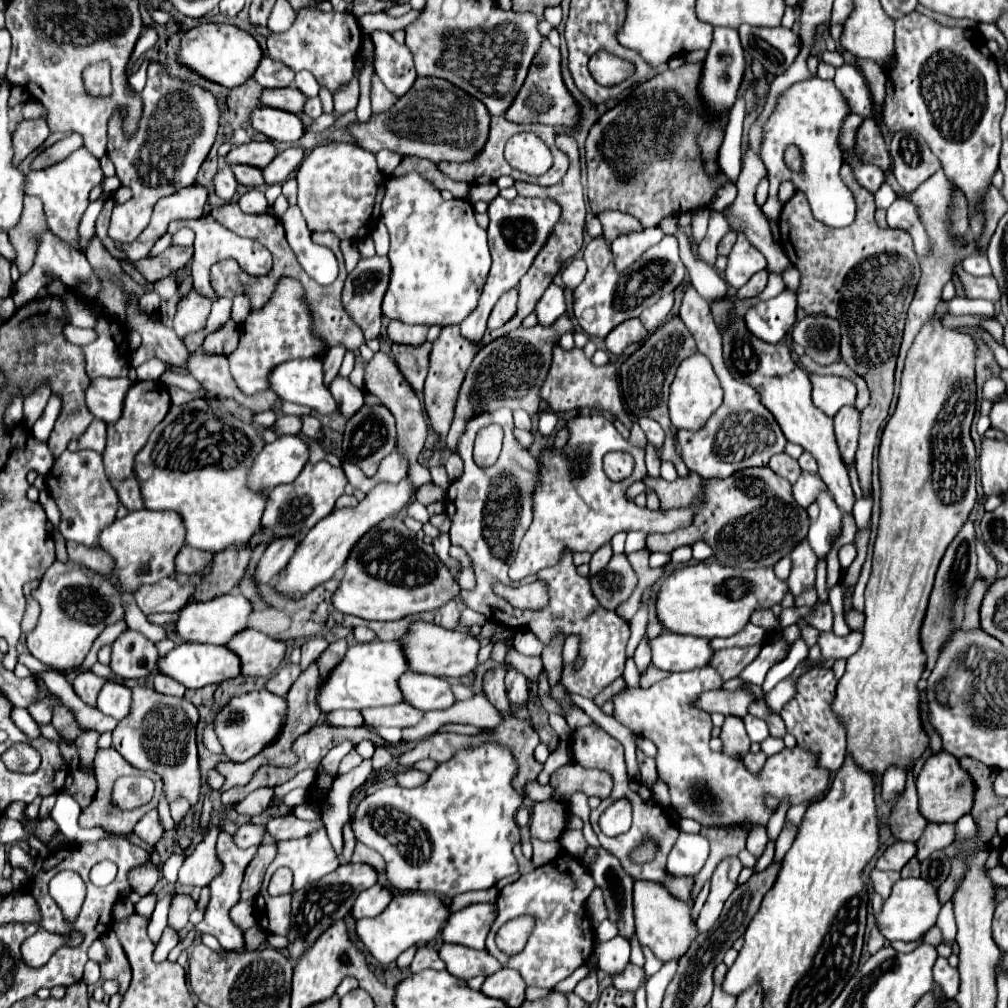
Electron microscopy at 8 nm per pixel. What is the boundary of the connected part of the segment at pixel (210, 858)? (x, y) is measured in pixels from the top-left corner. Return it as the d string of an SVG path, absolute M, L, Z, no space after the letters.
M210 826L206 830L202 842L186 856L186 860L178 872L180 884L204 887L222 872L222 862L216 856L218 832L220 832L218 828Z

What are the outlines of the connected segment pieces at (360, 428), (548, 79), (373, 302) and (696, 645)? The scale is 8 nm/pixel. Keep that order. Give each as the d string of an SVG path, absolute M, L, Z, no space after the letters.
M364 406L350 422L346 422L344 428L344 442L342 442L342 454L346 462L354 462L362 472L370 478L376 474L380 460L394 450L396 444L396 428L394 428L394 416L386 406Z
M542 38L542 46L536 52L530 70L528 70L528 78L518 94L518 98L514 100L514 104L510 106L510 110L506 112L506 118L510 122L518 122L518 124L546 124L546 126L576 126L576 120L580 116L582 106L578 104L578 100L568 92L564 80L562 80L562 68L560 68L560 60L562 54L558 48L554 48L548 38Z
M370 256L370 258L360 258L358 266L348 274L346 278L346 286L342 292L342 304L346 308L346 312L350 316L354 316L354 322L362 328L362 332L366 334L368 340L378 338L380 334L380 322L382 322L382 312L380 312L380 304L382 298L388 290L390 284L390 260L388 256Z
M666 630L648 640L652 650L652 664L668 672L684 672L698 666L706 666L712 654L710 640L684 634L668 634Z

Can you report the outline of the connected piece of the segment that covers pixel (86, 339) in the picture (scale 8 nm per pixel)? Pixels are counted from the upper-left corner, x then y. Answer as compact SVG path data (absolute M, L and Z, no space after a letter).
M66 326L64 328L64 338L68 340L68 342L72 342L72 344L78 344L78 346L86 346L86 344L90 344L90 342L94 342L94 338L96 338L96 334L94 334L94 330L84 330L84 328L76 328L76 326Z

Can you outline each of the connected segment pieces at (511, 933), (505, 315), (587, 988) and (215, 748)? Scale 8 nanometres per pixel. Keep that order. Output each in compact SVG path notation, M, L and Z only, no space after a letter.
M514 918L498 930L496 944L498 944L500 950L506 950L508 954L514 954L514 952L522 950L522 946L526 944L526 938L530 936L530 930L532 930L530 918Z
M512 288L506 294L502 294L502 298L496 302L496 306L494 306L494 310L492 310L490 318L488 318L488 328L490 330L504 326L504 322L514 316L516 298L518 298L518 288Z
M592 954L590 962L588 962L588 966L590 966L590 976L584 978L582 982L578 982L578 986L574 988L574 994L580 996L588 1006L590 1006L592 1002L596 1002L596 998L598 998L598 978L596 978L596 970L594 970L594 966L592 966L594 960L596 960L596 956Z
M205 729L202 742L209 751L220 755L223 754L222 746L213 729Z

